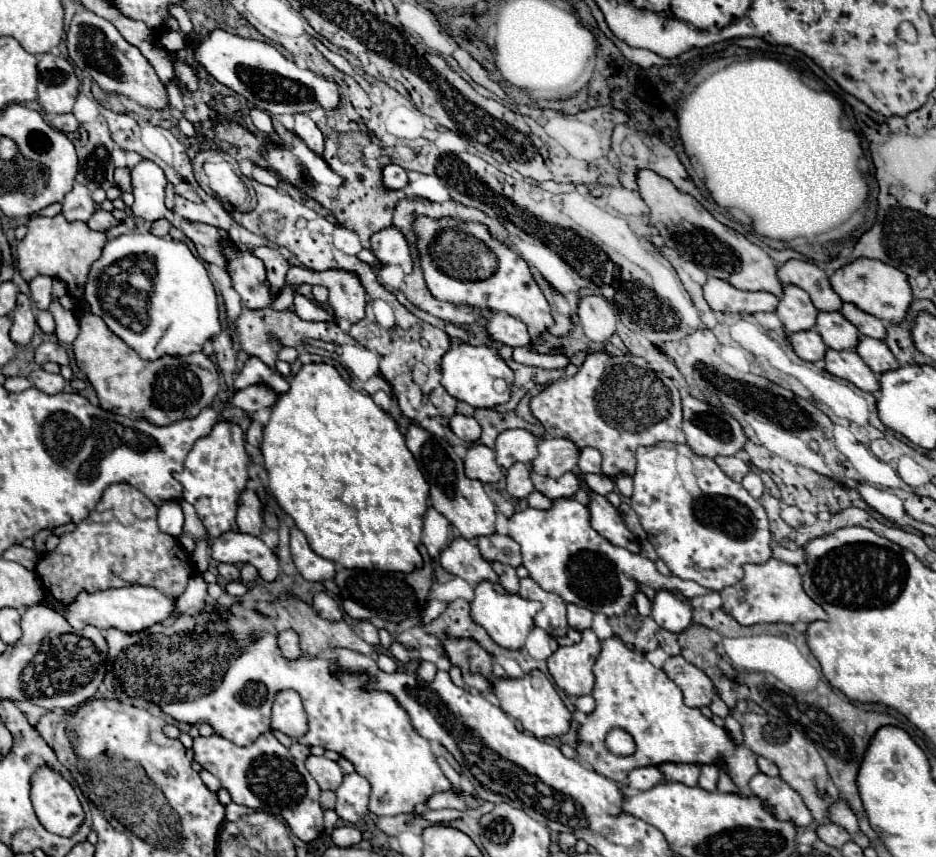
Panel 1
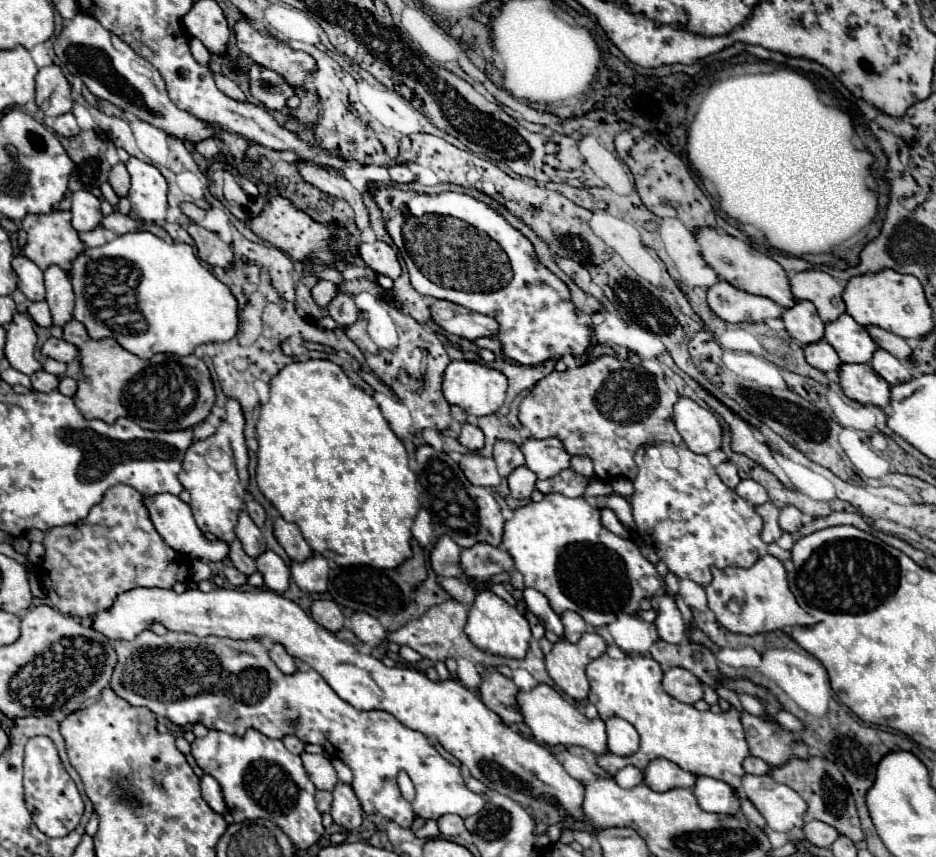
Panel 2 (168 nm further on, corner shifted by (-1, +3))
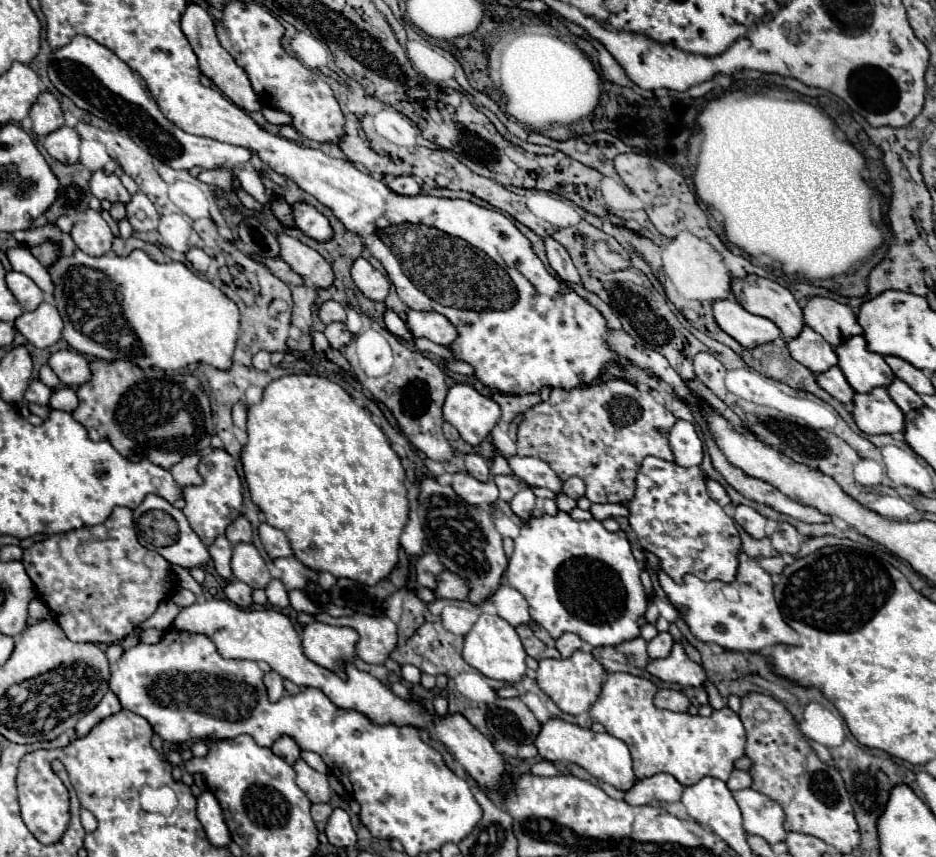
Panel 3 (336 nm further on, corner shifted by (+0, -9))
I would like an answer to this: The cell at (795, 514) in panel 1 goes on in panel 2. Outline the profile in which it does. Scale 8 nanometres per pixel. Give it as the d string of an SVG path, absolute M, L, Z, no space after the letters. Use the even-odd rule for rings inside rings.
M786 506L780 510L780 518L778 524L784 532L796 532L802 526L802 512L796 506Z

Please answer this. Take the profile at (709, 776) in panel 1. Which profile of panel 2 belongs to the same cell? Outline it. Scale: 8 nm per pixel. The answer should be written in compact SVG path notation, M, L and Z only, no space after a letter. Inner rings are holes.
M700 776L696 780L694 794L698 798L698 804L706 812L716 812L716 814L736 814L740 810L740 802L734 796L734 788L730 788L726 782Z

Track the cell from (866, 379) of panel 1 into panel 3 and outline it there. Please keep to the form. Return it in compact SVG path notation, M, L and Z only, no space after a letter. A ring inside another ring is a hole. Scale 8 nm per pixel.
M875 388L869 394L855 394L853 418L859 430L869 436L897 434L905 430L905 414L885 388Z

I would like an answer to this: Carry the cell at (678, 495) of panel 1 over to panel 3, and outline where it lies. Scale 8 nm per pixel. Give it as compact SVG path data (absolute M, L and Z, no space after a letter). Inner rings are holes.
M645 458L639 474L637 474L637 490L635 498L629 502L629 524L633 532L639 538L639 544L643 550L653 552L655 556L661 558L663 570L675 580L681 582L685 574L693 574L701 578L703 582L709 580L723 580L723 582L733 582L737 574L737 552L741 548L739 532L723 508L713 502L707 496L705 490L705 478L701 474L693 476L689 468L681 468L673 462L663 462L657 458Z

